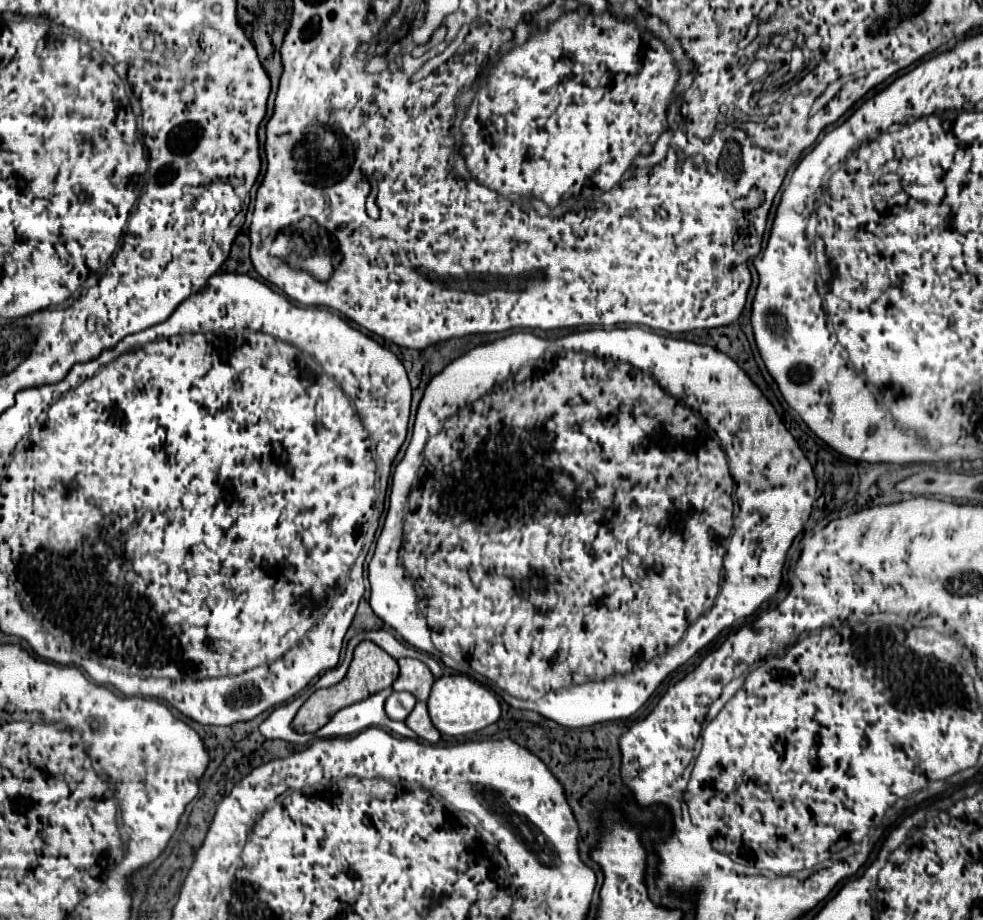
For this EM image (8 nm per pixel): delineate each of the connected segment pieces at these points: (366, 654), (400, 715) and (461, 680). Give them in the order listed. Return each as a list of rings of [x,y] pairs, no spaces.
[[[364,640],[356,646],[354,650],[354,658],[352,658],[352,664],[346,672],[346,676],[336,684],[336,686],[330,686],[330,688],[320,688],[316,690],[298,710],[296,718],[292,720],[292,730],[300,732],[300,734],[314,734],[316,730],[320,730],[338,710],[350,706],[350,704],[356,704],[360,700],[366,700],[370,698],[372,694],[392,686],[392,682],[398,678],[398,662],[388,658],[388,654],[384,654],[384,650],[380,650],[380,646]]]
[[[392,692],[392,696],[386,700],[386,714],[390,720],[406,720],[406,716],[414,710],[416,698],[408,692]]]
[[[444,674],[442,678],[434,680],[432,692],[428,698],[428,714],[432,718],[432,724],[446,736],[462,736],[470,732],[478,732],[490,724],[494,724],[500,718],[500,704],[496,696],[486,690],[476,680],[464,676],[464,674]]]

